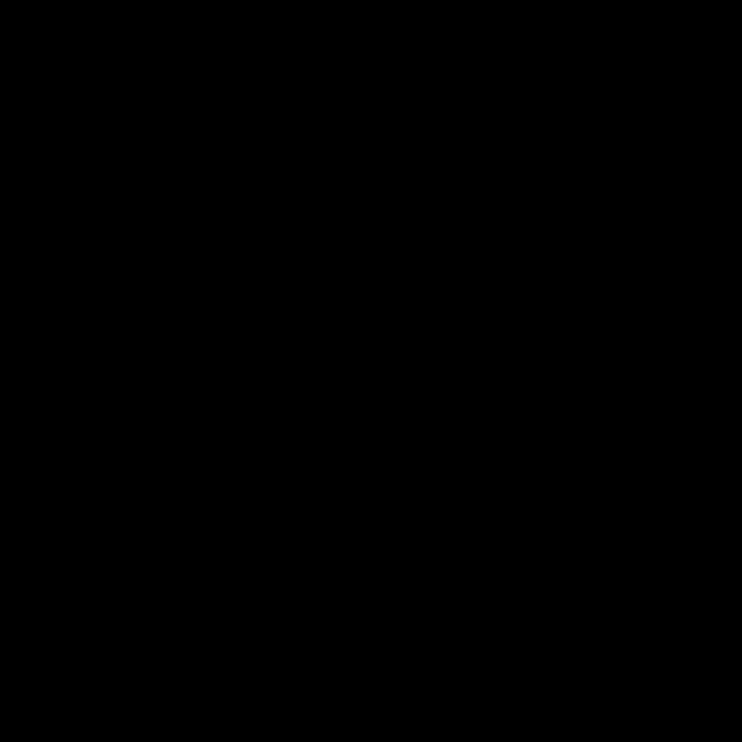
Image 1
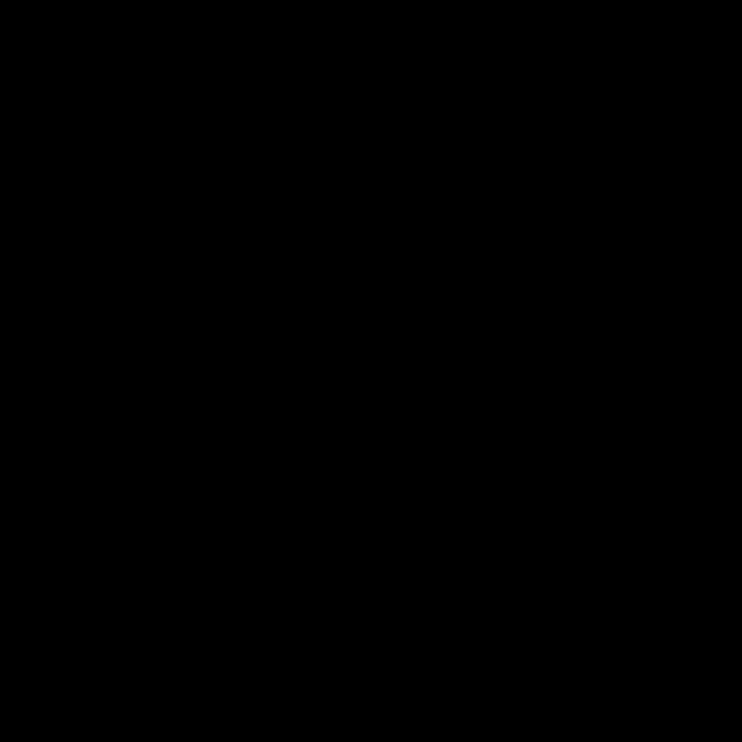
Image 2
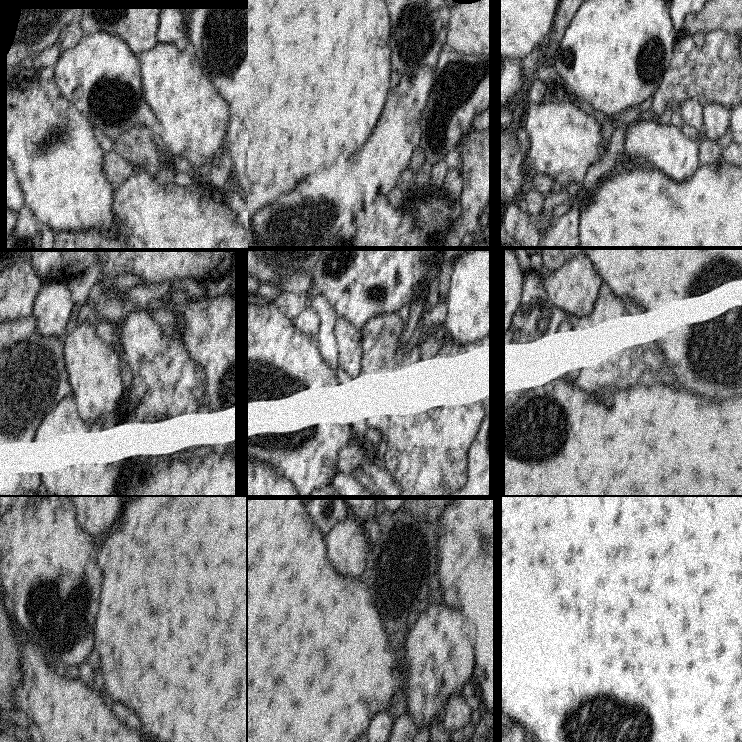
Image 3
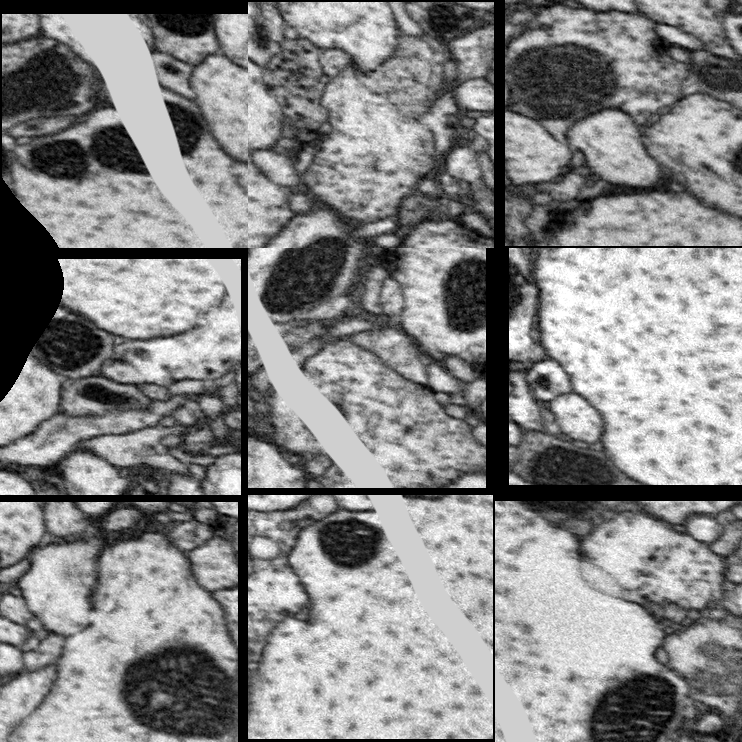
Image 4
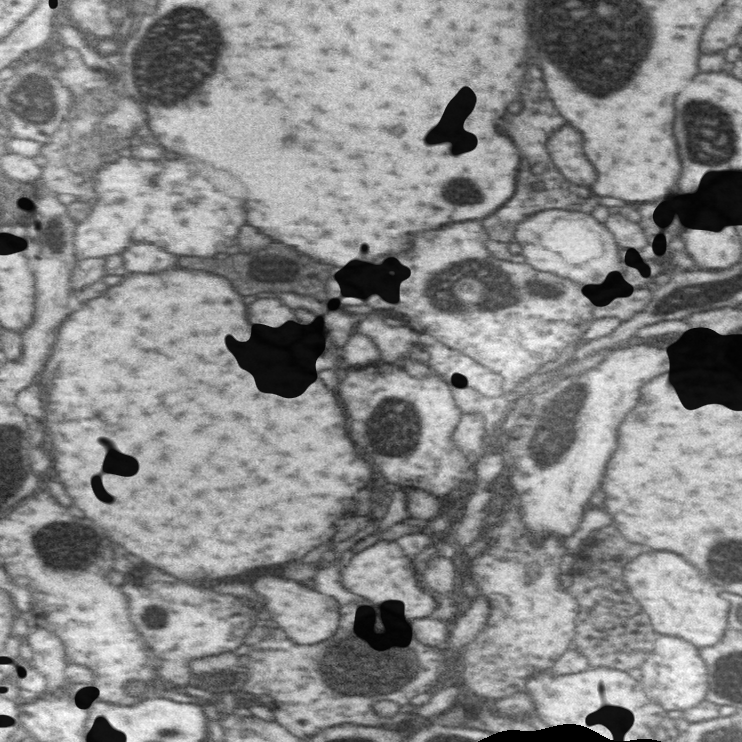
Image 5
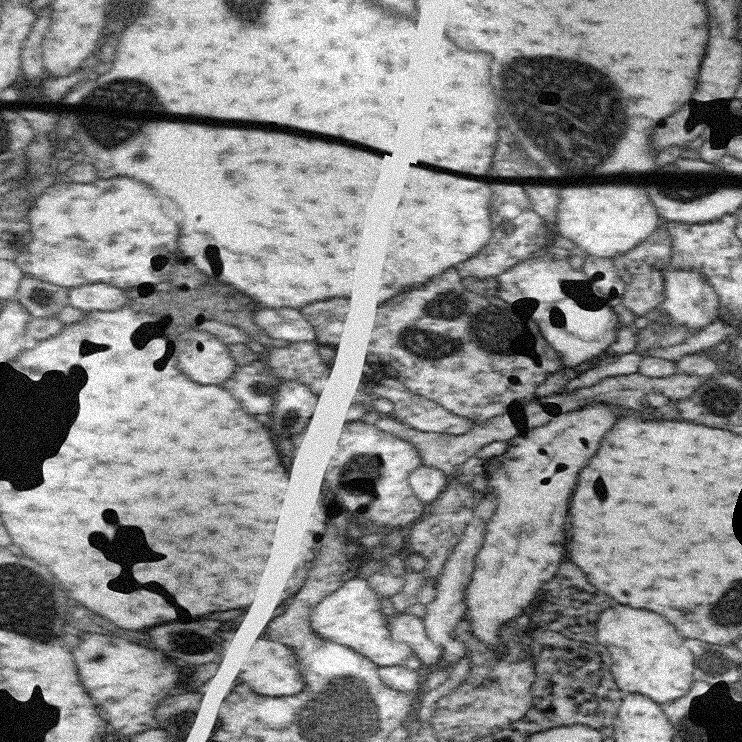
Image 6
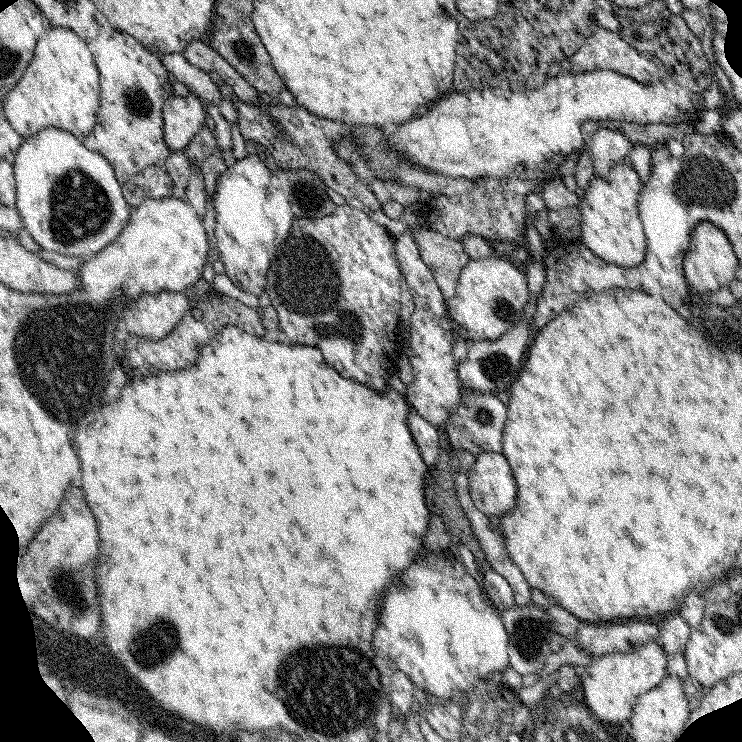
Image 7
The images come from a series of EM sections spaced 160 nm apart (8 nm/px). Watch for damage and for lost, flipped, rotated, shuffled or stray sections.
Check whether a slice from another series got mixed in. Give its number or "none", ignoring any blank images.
none

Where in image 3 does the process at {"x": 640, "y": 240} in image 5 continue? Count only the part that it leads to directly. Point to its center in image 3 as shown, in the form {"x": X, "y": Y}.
{"x": 526, "y": 228}

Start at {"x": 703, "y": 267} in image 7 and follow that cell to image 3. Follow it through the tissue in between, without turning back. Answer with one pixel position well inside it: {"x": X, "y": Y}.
{"x": 76, "y": 474}

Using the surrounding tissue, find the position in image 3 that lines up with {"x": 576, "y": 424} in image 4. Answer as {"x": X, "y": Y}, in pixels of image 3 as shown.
{"x": 347, "y": 560}

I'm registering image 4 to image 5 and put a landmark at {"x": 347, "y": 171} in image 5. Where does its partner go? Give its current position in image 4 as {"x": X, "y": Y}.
{"x": 480, "y": 559}

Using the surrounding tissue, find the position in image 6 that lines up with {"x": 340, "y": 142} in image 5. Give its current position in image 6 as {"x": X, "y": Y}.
{"x": 288, "y": 166}

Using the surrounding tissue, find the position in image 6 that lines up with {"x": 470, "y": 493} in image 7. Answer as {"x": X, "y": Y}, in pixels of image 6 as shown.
{"x": 193, "y": 337}

